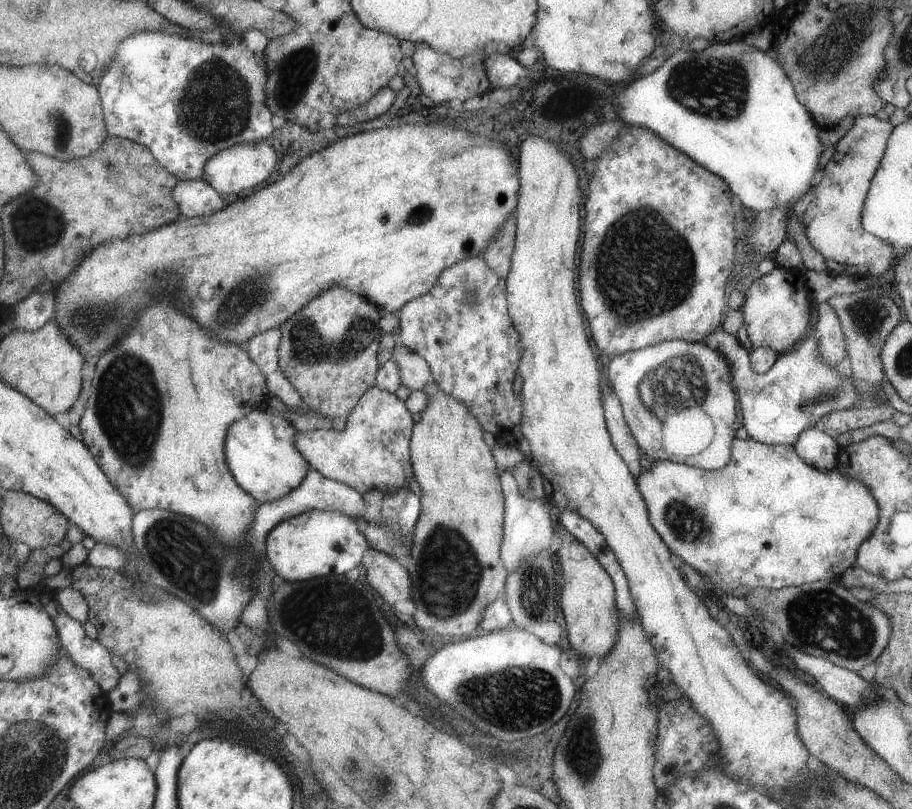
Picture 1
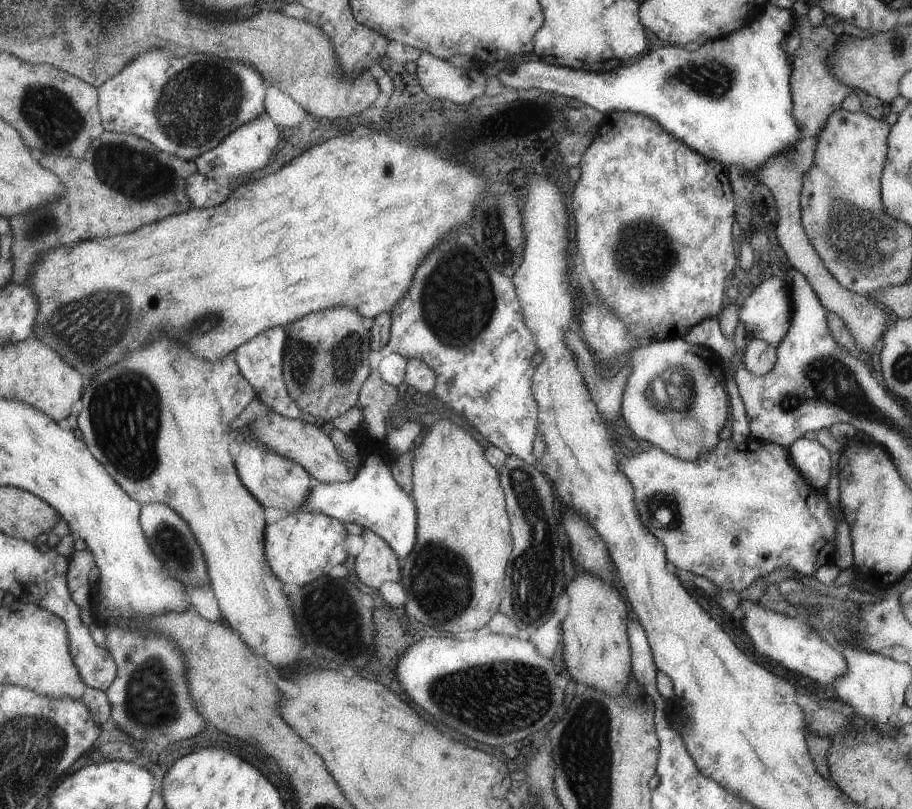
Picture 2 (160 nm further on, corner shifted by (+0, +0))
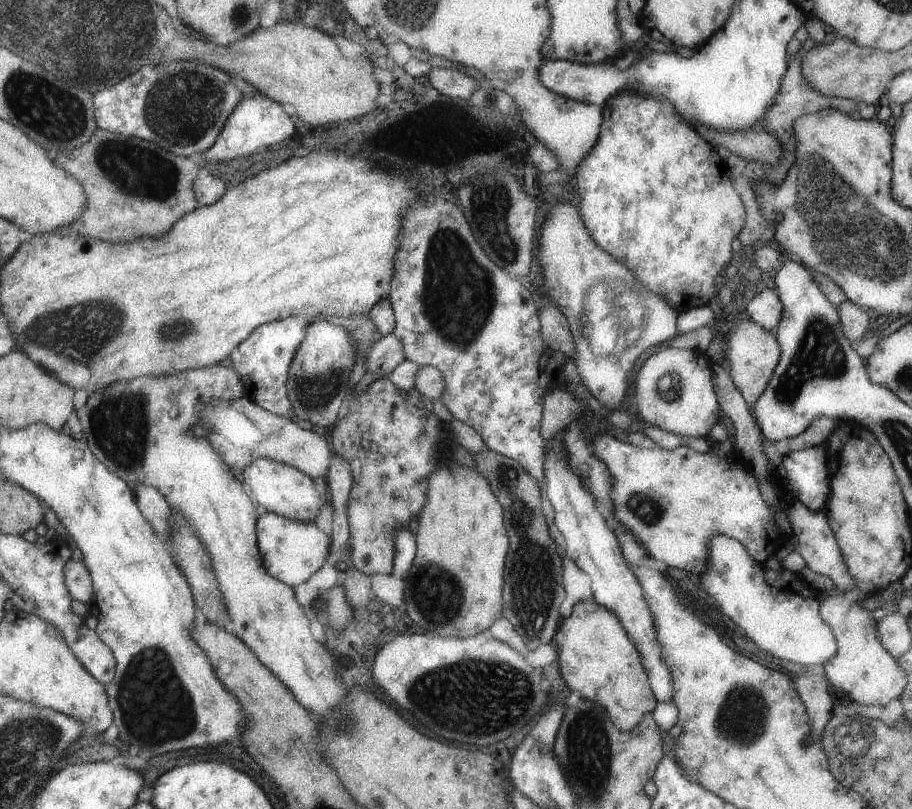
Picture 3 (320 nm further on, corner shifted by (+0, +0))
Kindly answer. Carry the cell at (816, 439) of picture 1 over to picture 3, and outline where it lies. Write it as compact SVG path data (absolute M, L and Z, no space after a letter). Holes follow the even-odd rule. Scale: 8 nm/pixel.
M822 445L782 454L786 479L795 500L812 511L823 510L828 501L829 456Z

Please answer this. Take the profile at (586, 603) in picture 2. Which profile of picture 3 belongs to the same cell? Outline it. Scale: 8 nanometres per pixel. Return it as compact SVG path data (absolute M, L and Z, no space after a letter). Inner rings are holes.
M593 598L584 599L573 605L568 618L559 623L558 670L560 678L570 690L577 690L581 698L602 707L610 721L622 731L631 731L634 726L658 704L650 687L649 675L642 666L642 659L636 646L631 642L622 623L613 612L597 604Z

